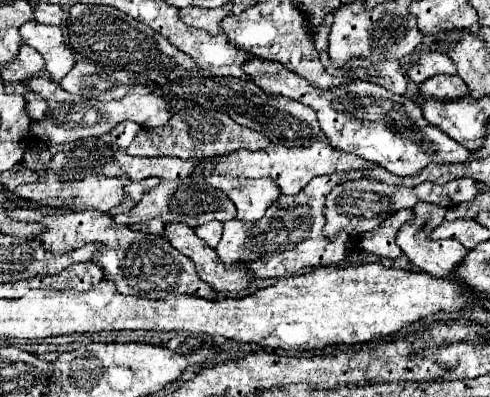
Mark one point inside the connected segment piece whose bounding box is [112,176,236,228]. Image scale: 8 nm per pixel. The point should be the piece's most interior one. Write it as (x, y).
(192, 202)

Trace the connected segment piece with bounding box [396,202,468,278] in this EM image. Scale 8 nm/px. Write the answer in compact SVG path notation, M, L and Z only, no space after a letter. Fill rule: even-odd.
M418 202L414 208L414 218L412 222L404 224L396 236L396 244L400 246L400 250L408 256L408 260L412 264L416 264L420 270L436 276L436 278L446 278L450 276L452 268L468 254L468 250L460 244L460 242L436 242L430 238L432 230L436 226L440 226L440 222L444 220L444 214L446 210L436 206L436 204L430 204L430 202Z

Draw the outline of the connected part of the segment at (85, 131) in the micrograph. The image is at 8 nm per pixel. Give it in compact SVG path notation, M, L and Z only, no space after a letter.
M34 76L26 84L30 90L38 92L48 102L46 120L32 122L32 128L30 128L30 134L34 138L48 142L48 144L66 144L66 142L76 142L82 138L96 138L96 136L108 134L118 122L124 122L124 120L134 120L142 128L156 128L156 126L164 126L172 118L172 114L168 112L170 102L164 98L164 94L162 92L148 92L142 86L134 86L128 92L128 96L124 96L122 100L96 102L92 98L84 98L84 96L76 96L76 94L66 92L60 84L52 82L46 76Z

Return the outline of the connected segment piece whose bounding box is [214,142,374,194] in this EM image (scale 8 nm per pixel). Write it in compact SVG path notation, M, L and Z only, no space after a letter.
M314 142L308 148L286 148L282 144L270 144L266 150L236 150L224 158L220 158L220 162L216 164L216 174L224 174L224 176L246 176L246 178L262 178L262 176L270 176L282 194L298 194L314 176L322 176L322 174L334 174L334 172L348 172L348 170L360 170L360 168L372 168L374 164L348 154L344 150L336 150L330 142Z

